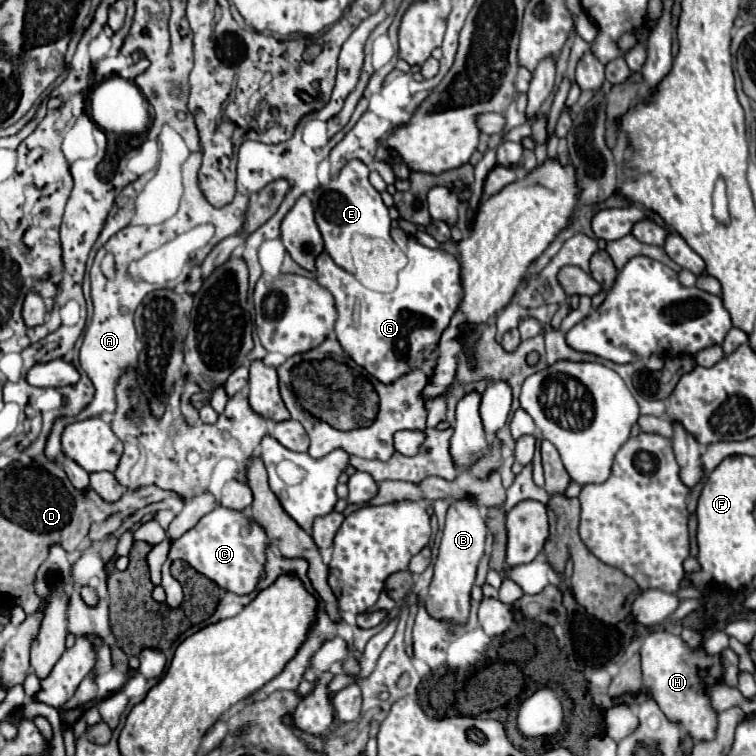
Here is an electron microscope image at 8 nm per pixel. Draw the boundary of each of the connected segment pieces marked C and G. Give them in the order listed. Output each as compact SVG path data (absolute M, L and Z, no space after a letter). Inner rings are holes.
M217 507L211 513L203 515L195 527L191 527L185 535L181 535L169 551L167 561L163 563L163 589L167 593L165 603L169 607L181 607L183 593L177 579L171 577L169 567L175 559L181 559L189 563L193 569L197 569L201 575L215 581L221 589L231 591L235 595L249 595L255 591L261 579L265 579L265 551L267 551L269 539L265 535L265 529L251 517L247 517L243 511ZM241 529L249 529L247 535L241 533Z
M399 227L391 231L391 237L409 259L405 269L399 271L397 289L391 293L375 293L363 287L351 273L335 265L327 253L317 257L315 273L317 283L329 289L335 299L335 333L341 347L357 365L367 369L381 383L393 383L429 359L463 299L459 261L451 253L423 247L413 235Z

